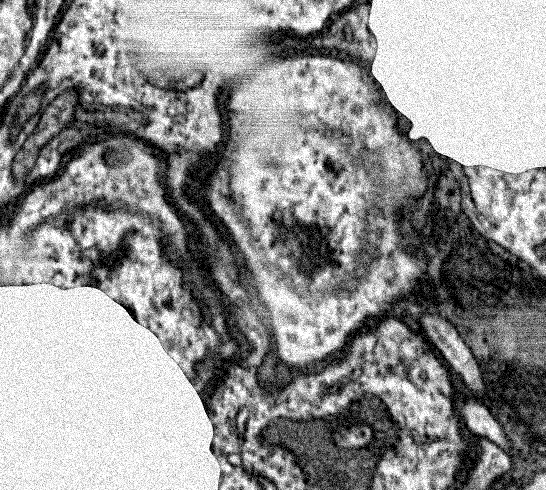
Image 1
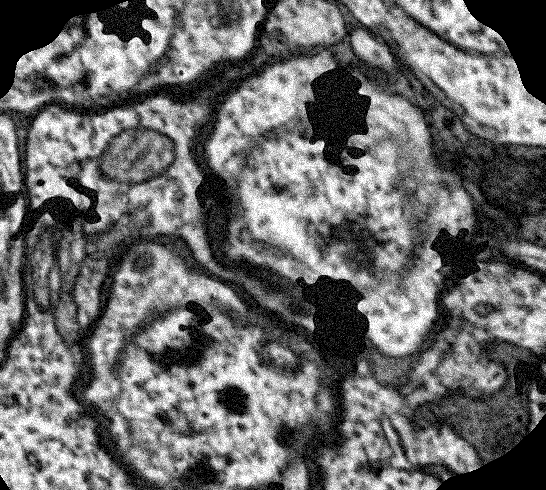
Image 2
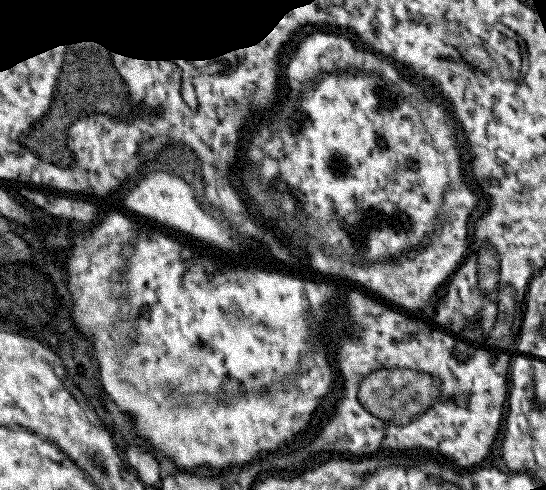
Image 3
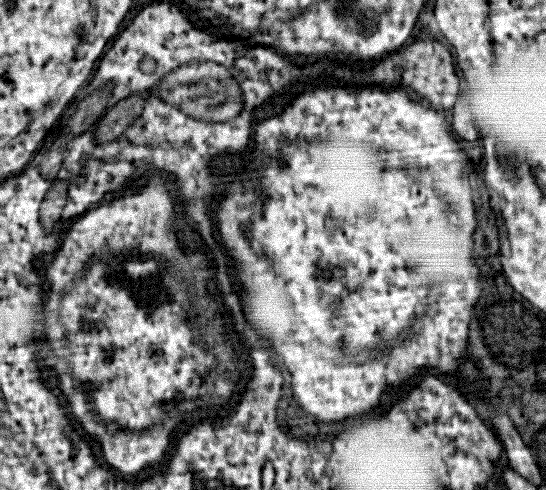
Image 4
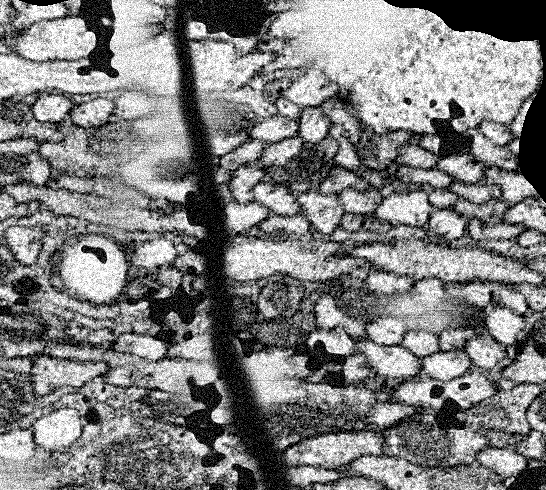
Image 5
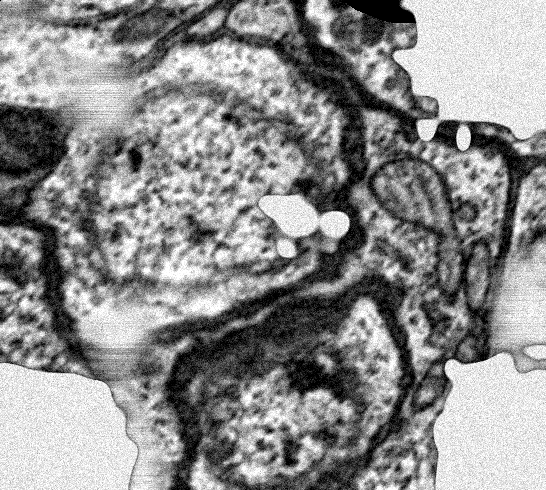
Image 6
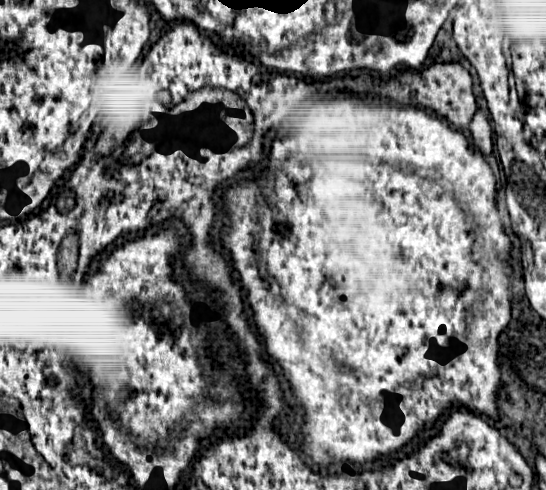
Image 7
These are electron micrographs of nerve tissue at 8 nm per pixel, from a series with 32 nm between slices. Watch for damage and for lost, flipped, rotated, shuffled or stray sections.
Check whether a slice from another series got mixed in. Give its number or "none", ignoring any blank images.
5

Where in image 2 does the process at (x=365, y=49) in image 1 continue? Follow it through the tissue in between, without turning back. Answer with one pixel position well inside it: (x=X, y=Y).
(x=301, y=19)

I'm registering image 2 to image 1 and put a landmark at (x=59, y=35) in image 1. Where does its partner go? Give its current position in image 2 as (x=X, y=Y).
(x=31, y=188)

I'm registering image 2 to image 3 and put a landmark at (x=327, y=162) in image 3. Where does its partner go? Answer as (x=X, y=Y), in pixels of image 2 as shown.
(x=245, y=400)

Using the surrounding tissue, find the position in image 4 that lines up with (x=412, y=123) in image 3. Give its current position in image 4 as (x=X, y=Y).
(x=72, y=360)

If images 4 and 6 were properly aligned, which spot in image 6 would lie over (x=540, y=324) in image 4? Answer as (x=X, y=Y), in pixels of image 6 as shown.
(x=6, y=117)

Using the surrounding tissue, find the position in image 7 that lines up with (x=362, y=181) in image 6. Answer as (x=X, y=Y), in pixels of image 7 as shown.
(x=261, y=147)

